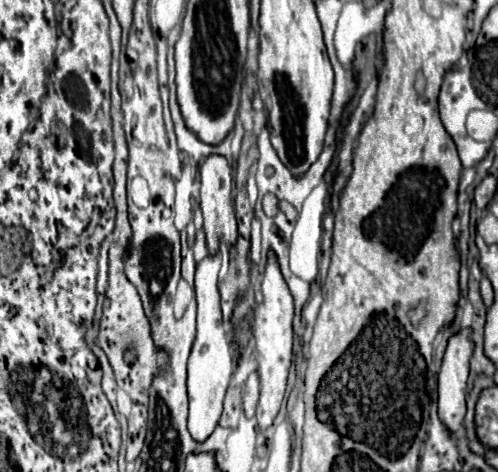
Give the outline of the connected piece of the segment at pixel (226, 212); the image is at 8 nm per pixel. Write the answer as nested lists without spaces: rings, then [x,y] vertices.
[[[208,156],[200,166],[200,206],[204,212],[204,234],[208,242],[208,252],[214,256],[222,244],[232,248],[236,244],[236,218],[232,206],[232,168],[224,156]]]

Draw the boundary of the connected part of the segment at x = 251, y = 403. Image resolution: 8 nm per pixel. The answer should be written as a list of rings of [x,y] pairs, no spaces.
[[[252,372],[244,384],[244,412],[248,418],[254,416],[258,404],[258,390],[260,390],[260,378],[258,372]]]

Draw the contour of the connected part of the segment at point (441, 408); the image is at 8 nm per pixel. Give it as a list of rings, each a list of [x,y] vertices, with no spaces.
[[[464,328],[448,340],[444,362],[438,376],[438,414],[448,430],[456,432],[466,414],[468,362],[474,350],[472,330]]]

